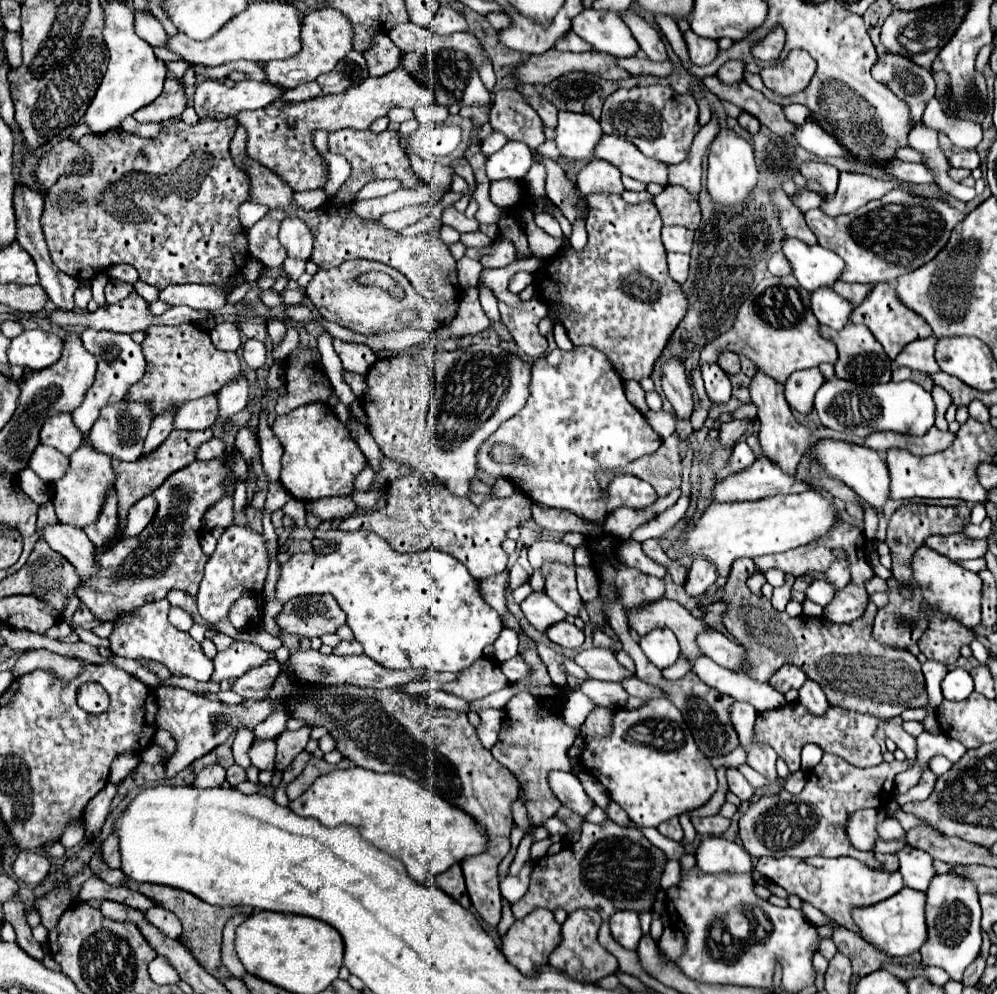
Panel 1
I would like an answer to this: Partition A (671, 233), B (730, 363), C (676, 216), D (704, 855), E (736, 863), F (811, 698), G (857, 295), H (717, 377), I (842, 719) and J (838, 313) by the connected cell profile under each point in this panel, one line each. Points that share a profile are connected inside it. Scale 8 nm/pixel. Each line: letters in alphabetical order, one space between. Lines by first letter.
A
B
C
D E
F
G
H
I
J

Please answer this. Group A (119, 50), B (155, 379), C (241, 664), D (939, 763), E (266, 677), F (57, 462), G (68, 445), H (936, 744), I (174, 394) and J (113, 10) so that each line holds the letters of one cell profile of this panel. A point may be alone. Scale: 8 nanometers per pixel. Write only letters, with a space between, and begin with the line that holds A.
A J
B I
C
D
E
F
G
H

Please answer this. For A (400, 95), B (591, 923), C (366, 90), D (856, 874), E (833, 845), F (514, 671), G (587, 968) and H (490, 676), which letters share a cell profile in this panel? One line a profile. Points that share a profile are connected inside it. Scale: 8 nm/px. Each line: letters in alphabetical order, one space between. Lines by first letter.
A C
B G
D
E
F
H

